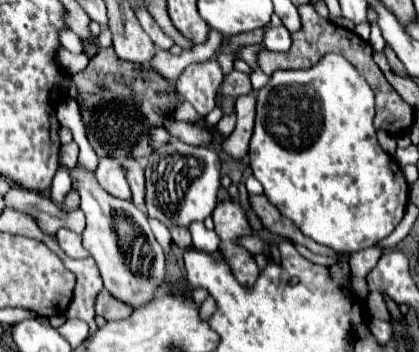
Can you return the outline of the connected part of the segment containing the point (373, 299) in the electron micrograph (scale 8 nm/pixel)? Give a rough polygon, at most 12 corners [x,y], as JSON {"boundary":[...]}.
{"boundary":[[379,292],[367,299],[374,318],[392,324],[390,313]]}

